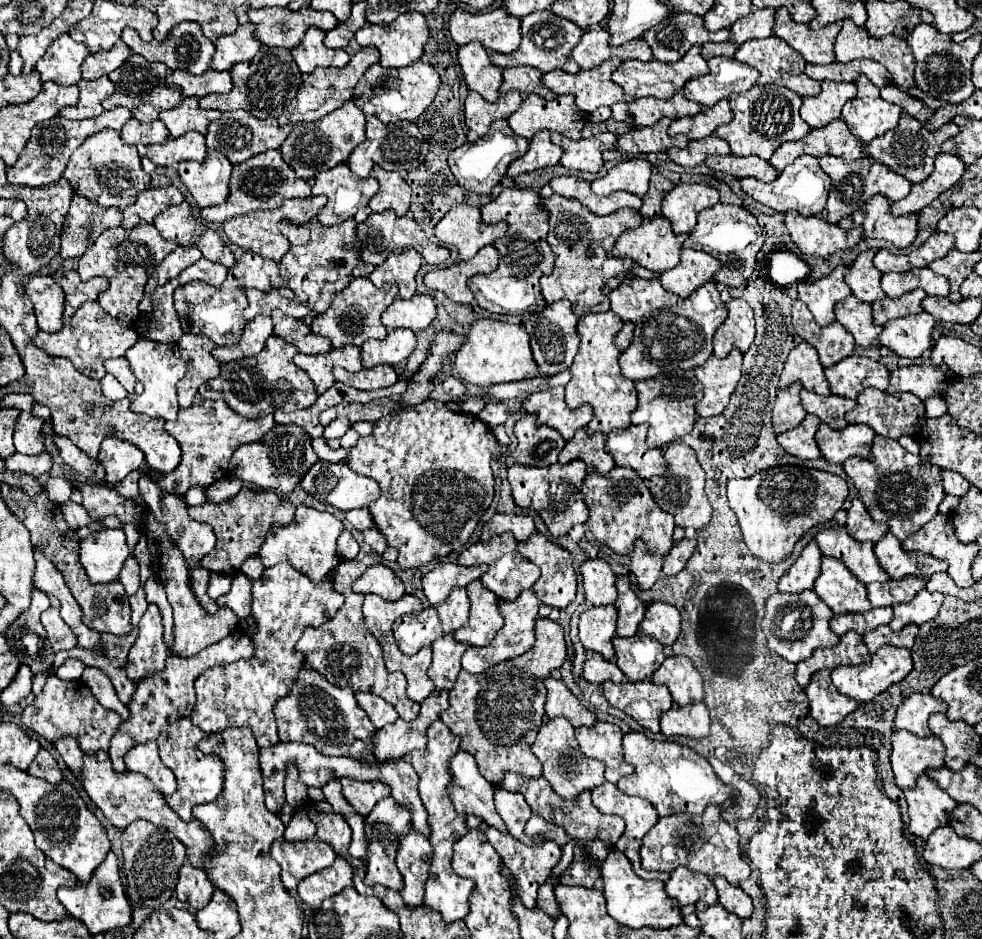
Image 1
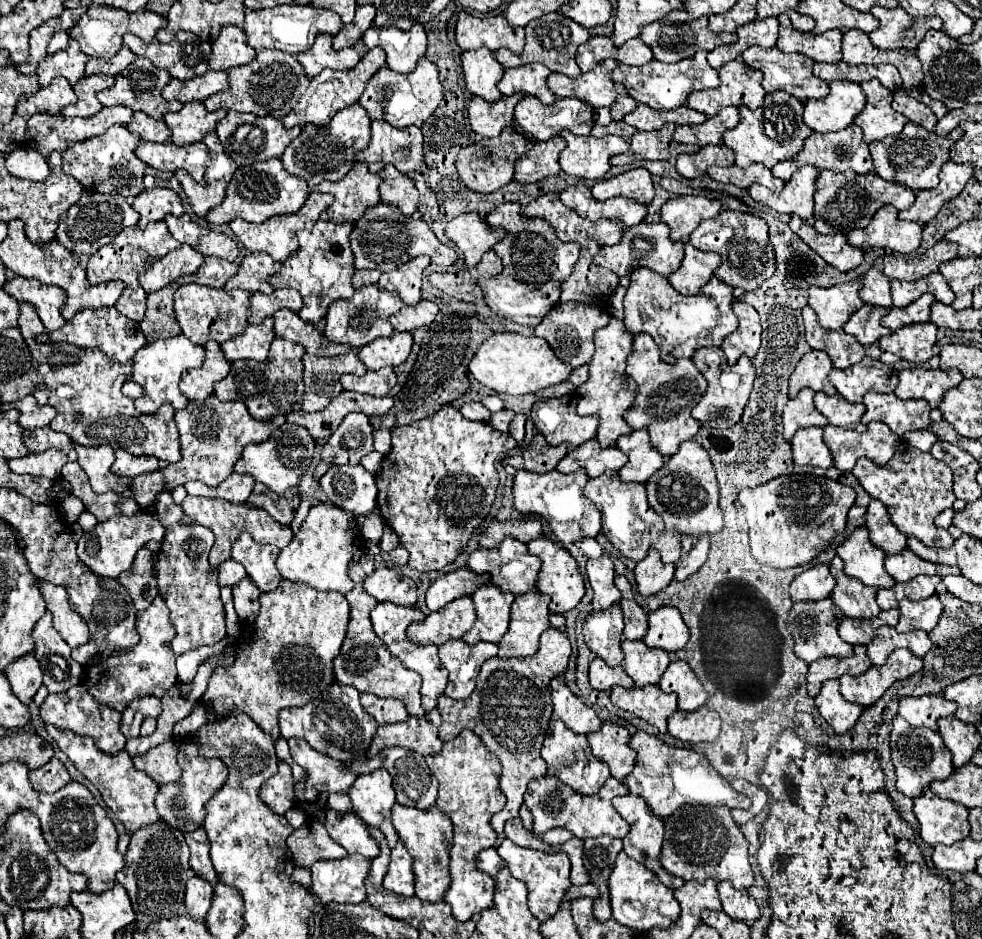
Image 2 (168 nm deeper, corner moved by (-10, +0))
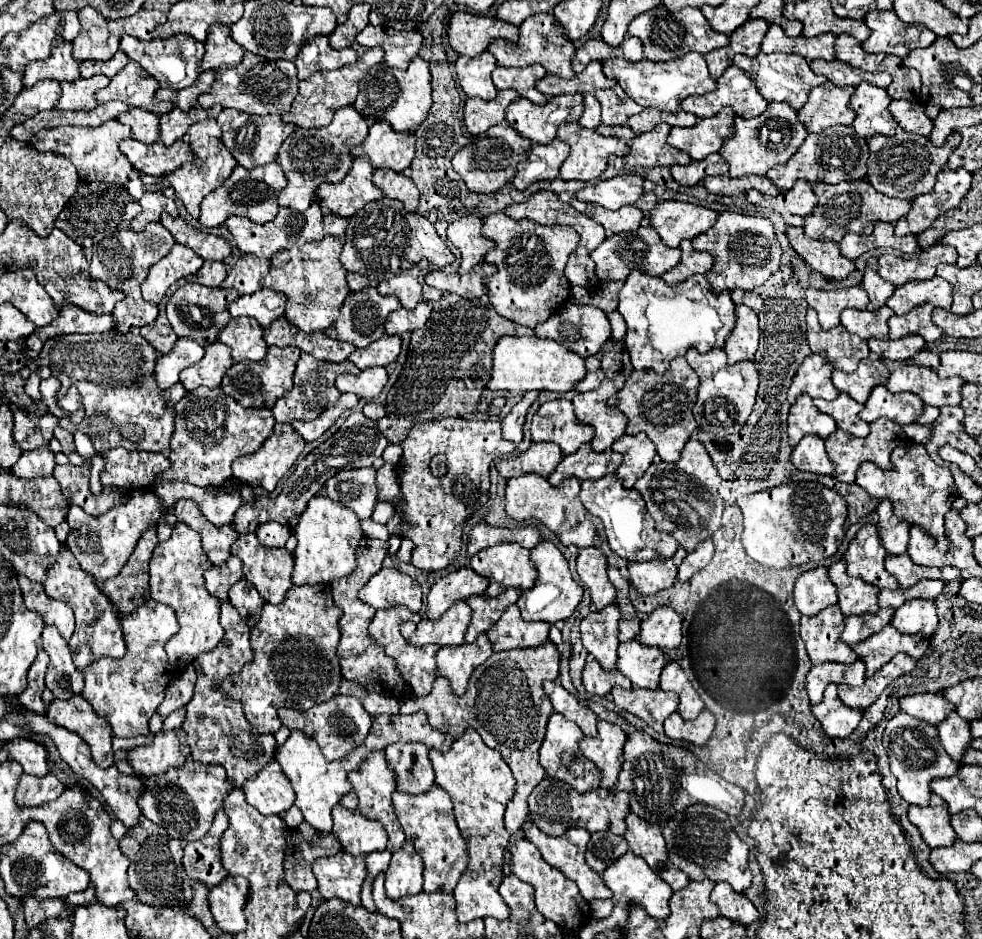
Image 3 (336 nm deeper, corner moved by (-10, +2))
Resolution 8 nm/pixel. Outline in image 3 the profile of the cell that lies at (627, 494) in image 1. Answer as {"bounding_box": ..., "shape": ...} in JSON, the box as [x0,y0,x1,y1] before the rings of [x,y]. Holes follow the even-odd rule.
{"bounding_box":[581,474,663,562],"shape":[[[607,474],[607,476],[599,478],[599,480],[583,480],[581,482],[581,502],[591,514],[595,514],[595,516],[599,516],[603,520],[609,548],[619,558],[633,560],[633,562],[645,562],[645,560],[659,558],[659,552],[655,548],[661,544],[659,540],[661,540],[663,532],[657,532],[657,530],[651,528],[653,520],[651,520],[651,516],[649,516],[649,512],[645,508],[645,502],[643,502],[643,498],[639,496],[637,490],[633,490],[633,488],[625,490],[621,486],[621,482],[613,474]],[[651,534],[653,536],[657,534],[657,540],[655,538],[651,540]]]}

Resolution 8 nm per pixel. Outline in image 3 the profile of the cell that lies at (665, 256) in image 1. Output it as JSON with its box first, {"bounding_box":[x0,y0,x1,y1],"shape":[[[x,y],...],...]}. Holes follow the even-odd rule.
{"bounding_box":[591,226,681,282],"shape":[[[649,226],[649,228],[639,228],[635,232],[621,232],[609,236],[601,246],[597,246],[591,252],[591,258],[595,262],[595,272],[599,276],[599,282],[613,282],[613,280],[625,280],[625,276],[633,268],[651,276],[661,276],[679,262],[681,250],[665,246],[661,236],[655,232],[655,228]]]}

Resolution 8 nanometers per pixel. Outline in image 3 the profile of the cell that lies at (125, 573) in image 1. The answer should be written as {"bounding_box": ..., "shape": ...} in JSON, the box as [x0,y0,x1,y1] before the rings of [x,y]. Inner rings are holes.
{"bounding_box":[99,528,157,616],"shape":[[[147,528],[123,570],[99,584],[99,590],[111,600],[111,604],[115,604],[121,616],[131,614],[137,606],[149,600],[149,558],[157,544],[157,530]]]}

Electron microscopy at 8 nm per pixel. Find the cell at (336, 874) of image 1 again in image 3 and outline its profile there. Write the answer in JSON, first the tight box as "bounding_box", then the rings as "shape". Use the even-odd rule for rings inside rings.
{"bounding_box":[313,852,367,906],"shape":[[[339,852],[335,856],[319,858],[313,864],[313,874],[319,882],[319,892],[325,900],[341,898],[355,906],[361,906],[361,886],[367,878],[365,856],[351,856]]]}

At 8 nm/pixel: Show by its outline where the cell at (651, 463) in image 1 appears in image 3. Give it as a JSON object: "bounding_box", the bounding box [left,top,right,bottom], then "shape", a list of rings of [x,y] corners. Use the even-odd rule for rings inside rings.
{"bounding_box":[611,432,655,488],"shape":[[[641,432],[635,436],[619,436],[611,450],[623,454],[623,462],[619,464],[615,476],[621,480],[623,488],[633,488],[633,484],[643,476],[643,472],[651,466],[655,456],[655,446],[651,440]]]}

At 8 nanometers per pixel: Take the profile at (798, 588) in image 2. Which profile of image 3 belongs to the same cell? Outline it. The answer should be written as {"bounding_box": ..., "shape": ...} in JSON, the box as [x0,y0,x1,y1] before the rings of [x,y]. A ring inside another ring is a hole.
{"bounding_box":[793,566,837,616],"shape":[[[819,566],[815,570],[803,572],[795,582],[793,598],[803,616],[815,616],[831,604],[837,604],[837,588],[829,580],[827,568]]]}

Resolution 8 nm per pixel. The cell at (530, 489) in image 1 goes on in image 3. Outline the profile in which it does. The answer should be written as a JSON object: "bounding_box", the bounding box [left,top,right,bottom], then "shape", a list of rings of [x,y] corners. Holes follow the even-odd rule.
{"bounding_box":[505,474,605,548],"shape":[[[523,474],[507,482],[505,488],[505,512],[513,520],[539,520],[545,528],[549,528],[557,538],[561,540],[563,546],[577,546],[577,548],[599,548],[601,542],[605,540],[603,524],[597,516],[589,514],[581,500],[579,500],[579,480],[567,478],[563,480],[561,486],[553,488],[543,476],[535,474]]]}

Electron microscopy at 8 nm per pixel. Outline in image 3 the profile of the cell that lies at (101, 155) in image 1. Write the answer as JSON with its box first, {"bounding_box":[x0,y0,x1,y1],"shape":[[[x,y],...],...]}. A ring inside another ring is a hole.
{"bounding_box":[31,120,133,184],"shape":[[[117,120],[105,122],[99,128],[79,128],[79,126],[61,126],[55,130],[37,132],[31,138],[31,146],[41,152],[55,152],[71,160],[77,168],[77,174],[83,182],[111,182],[111,184],[125,184],[129,180],[129,172],[133,170],[131,162],[119,150],[119,142],[129,138],[131,132],[125,124]]]}

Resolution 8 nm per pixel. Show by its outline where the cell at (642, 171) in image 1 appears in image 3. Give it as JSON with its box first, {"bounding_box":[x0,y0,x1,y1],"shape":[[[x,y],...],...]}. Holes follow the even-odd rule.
{"bounding_box":[575,176,643,210],"shape":[[[615,176],[611,180],[603,180],[597,184],[587,184],[575,198],[581,202],[601,204],[609,210],[617,210],[627,204],[635,204],[643,194],[643,180],[639,176]]]}

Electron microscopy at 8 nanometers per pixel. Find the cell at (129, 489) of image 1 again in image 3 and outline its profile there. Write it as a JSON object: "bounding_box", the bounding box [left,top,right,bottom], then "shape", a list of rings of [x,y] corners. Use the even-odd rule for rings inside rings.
{"bounding_box":[163,388,275,486],"shape":[[[197,388],[187,392],[175,404],[175,432],[171,436],[171,468],[165,472],[163,482],[189,482],[195,486],[223,484],[231,478],[231,464],[235,458],[255,454],[271,436],[275,418],[271,410],[243,408],[233,398],[217,388]]]}

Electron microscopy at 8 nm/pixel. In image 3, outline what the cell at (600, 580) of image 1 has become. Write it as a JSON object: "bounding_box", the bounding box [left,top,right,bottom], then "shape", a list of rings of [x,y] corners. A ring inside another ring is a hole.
{"bounding_box":[577,548,615,610],"shape":[[[581,548],[577,554],[577,576],[589,588],[591,600],[597,610],[615,602],[615,588],[607,578],[607,560],[599,548]]]}

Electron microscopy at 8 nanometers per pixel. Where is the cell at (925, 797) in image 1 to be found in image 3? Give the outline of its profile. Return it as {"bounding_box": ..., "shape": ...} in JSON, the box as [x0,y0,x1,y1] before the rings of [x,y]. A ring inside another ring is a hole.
{"bounding_box":[909,794,955,848],"shape":[[[931,794],[931,802],[925,808],[909,806],[909,820],[917,826],[931,848],[951,846],[955,842],[955,830],[949,822],[951,816],[947,812],[947,804],[935,794]]]}

